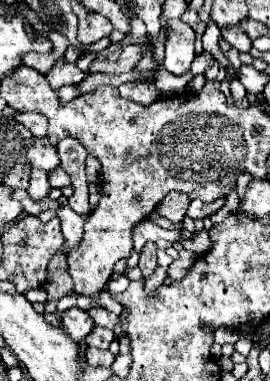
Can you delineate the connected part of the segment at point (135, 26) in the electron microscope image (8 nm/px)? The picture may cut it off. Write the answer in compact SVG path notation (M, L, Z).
M132 16L132 20L130 20L130 32L126 34L126 38L128 38L128 40L138 40L138 38L142 38L142 36L146 36L146 26L142 24L140 18Z

